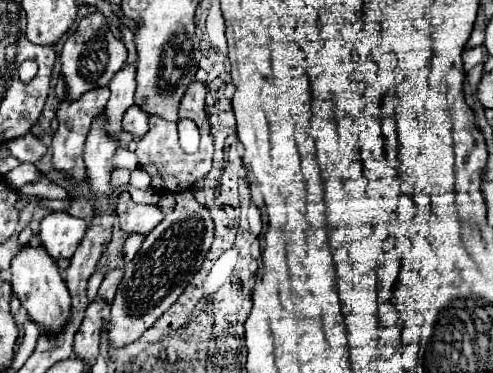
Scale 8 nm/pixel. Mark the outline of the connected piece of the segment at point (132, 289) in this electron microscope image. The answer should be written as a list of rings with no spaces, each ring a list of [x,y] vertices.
[[[191,190],[179,192],[177,196],[177,206],[147,234],[139,254],[125,266],[125,276],[119,284],[117,296],[111,304],[111,318],[109,318],[109,342],[115,348],[121,348],[133,340],[137,340],[185,290],[185,286],[191,282],[191,278],[197,274],[197,270],[201,268],[211,244],[213,244],[213,236],[215,236],[215,224],[211,218],[211,212],[207,206],[201,206]]]

